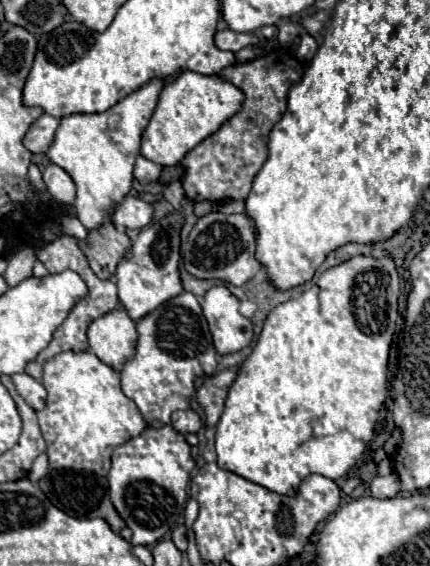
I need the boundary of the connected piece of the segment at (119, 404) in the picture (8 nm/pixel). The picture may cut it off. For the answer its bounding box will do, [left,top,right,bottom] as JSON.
[37,351,147,475]

